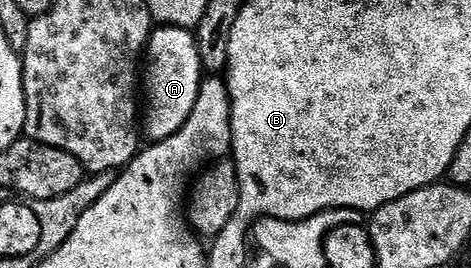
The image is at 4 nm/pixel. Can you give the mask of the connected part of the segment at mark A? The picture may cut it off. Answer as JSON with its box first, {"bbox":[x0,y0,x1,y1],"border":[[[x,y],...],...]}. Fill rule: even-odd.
{"bbox":[141,25,205,141],"border":[[[159,25],[151,32],[151,40],[147,43],[145,66],[141,71],[141,95],[145,100],[145,110],[141,115],[141,127],[148,140],[158,141],[165,137],[173,137],[177,129],[189,121],[193,113],[193,105],[197,105],[199,86],[203,84],[205,72],[201,65],[201,57],[197,53],[197,41],[194,30],[186,27],[169,27]]]}

